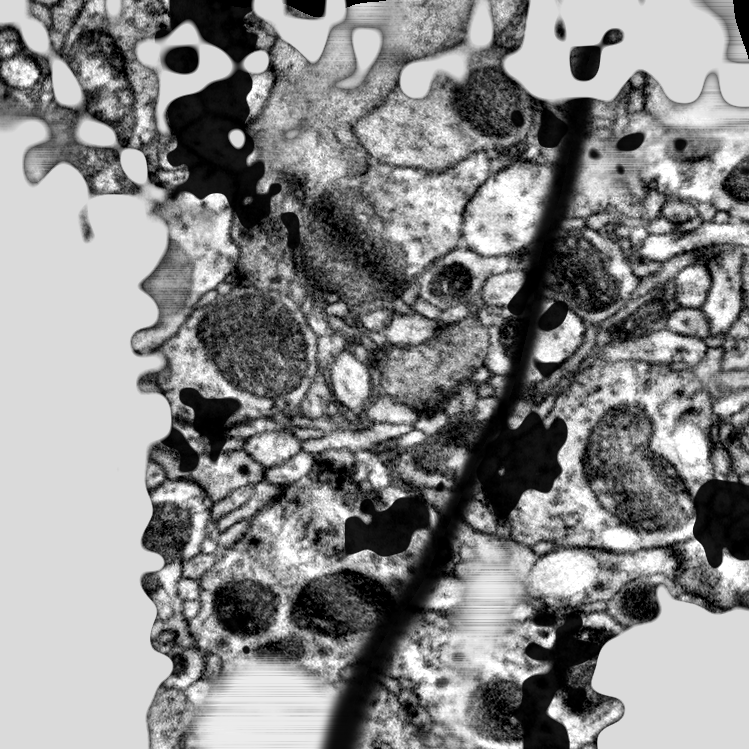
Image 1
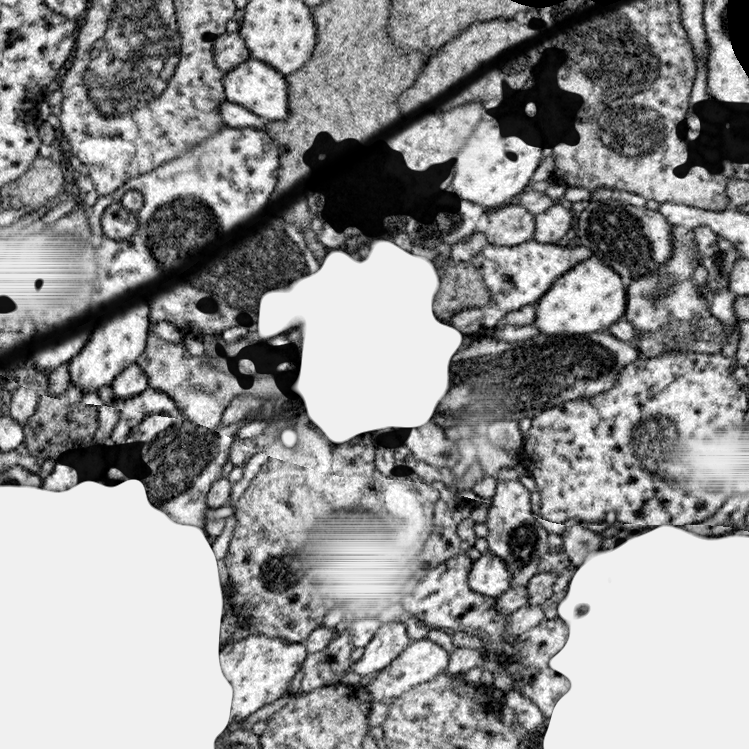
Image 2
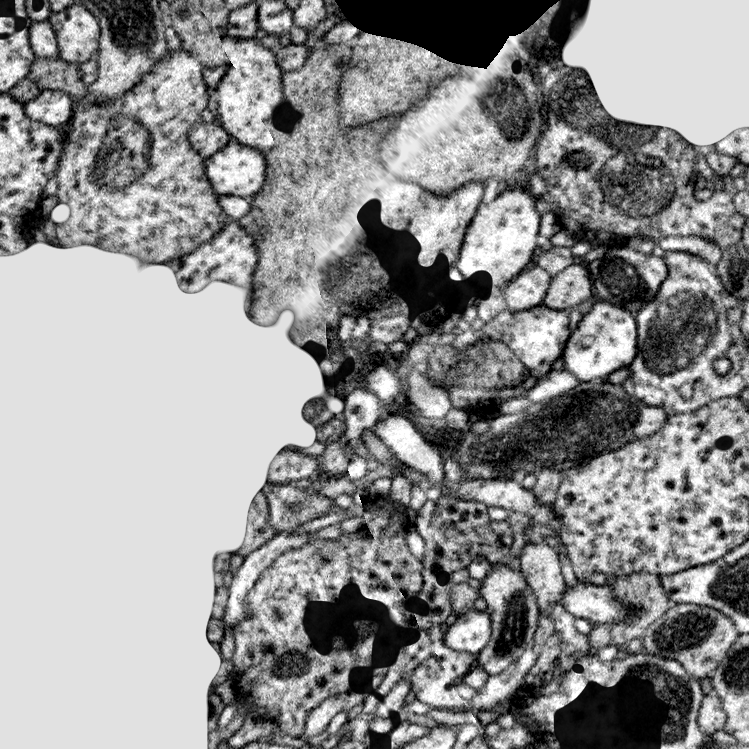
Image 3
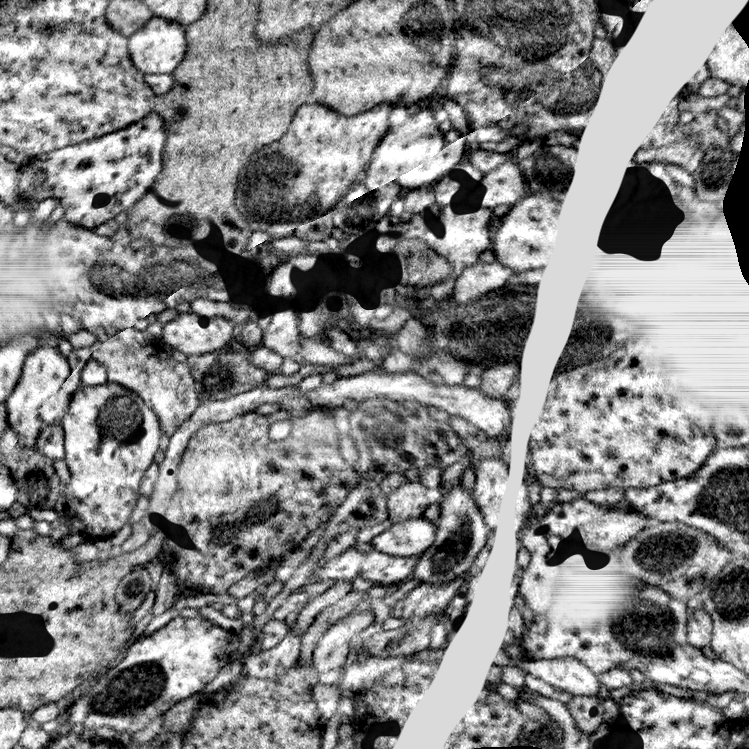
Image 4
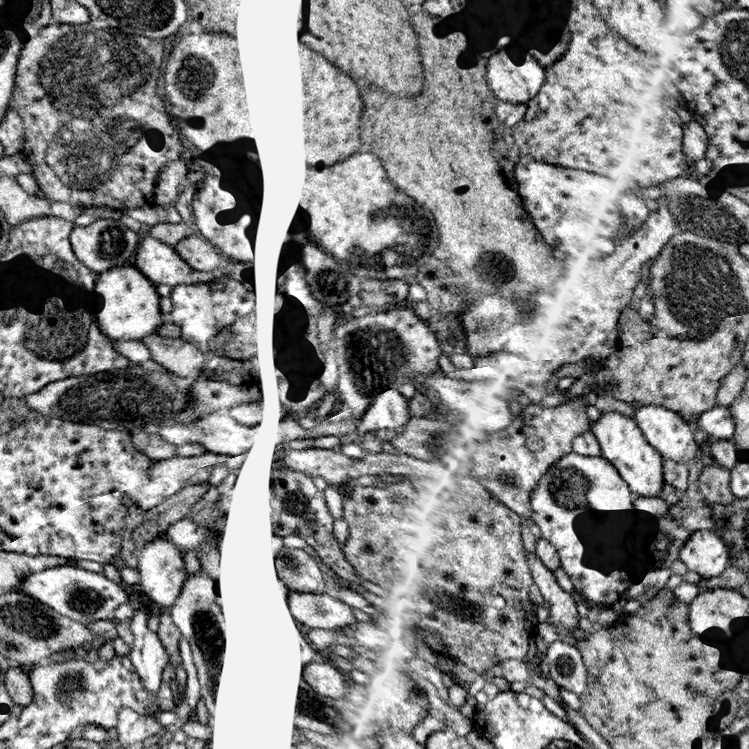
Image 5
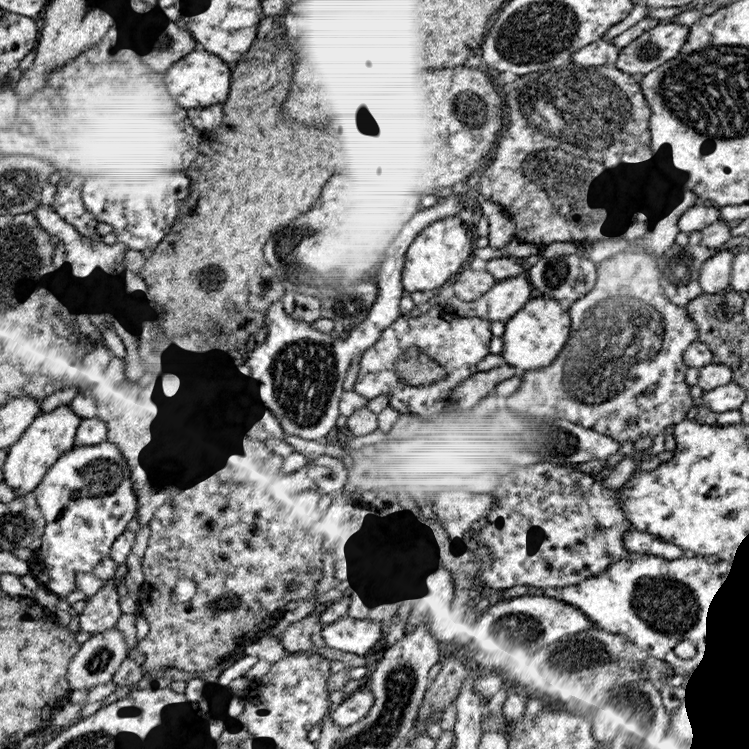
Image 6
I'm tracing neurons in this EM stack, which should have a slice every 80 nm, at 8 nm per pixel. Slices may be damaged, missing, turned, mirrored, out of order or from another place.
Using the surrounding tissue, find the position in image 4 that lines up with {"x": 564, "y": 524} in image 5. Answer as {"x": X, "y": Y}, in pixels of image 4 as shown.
{"x": 127, "y": 455}

